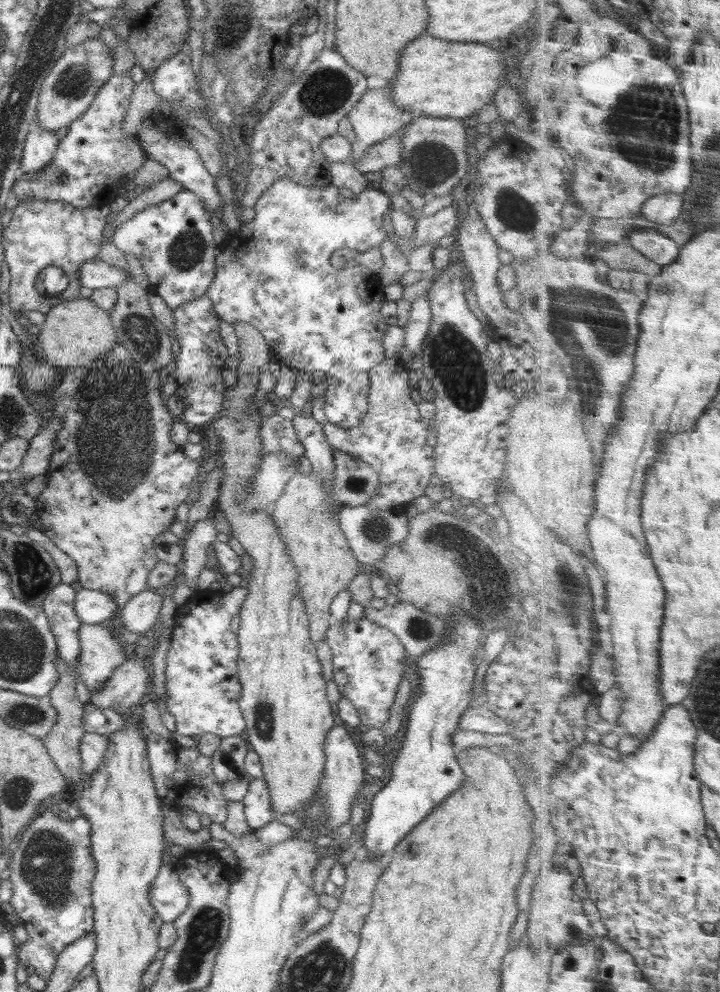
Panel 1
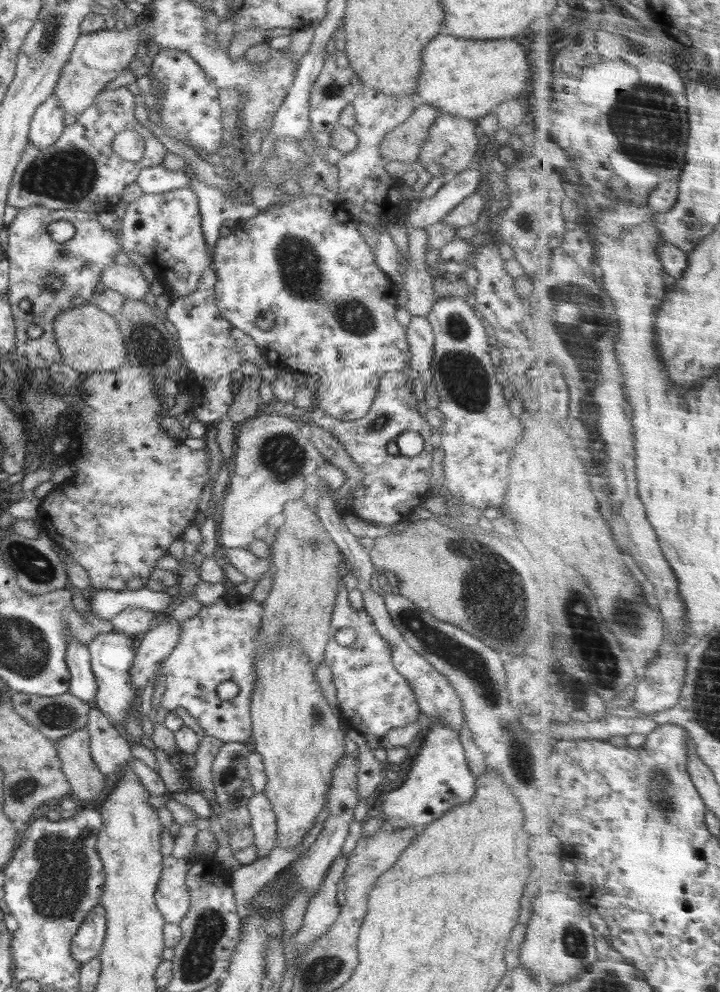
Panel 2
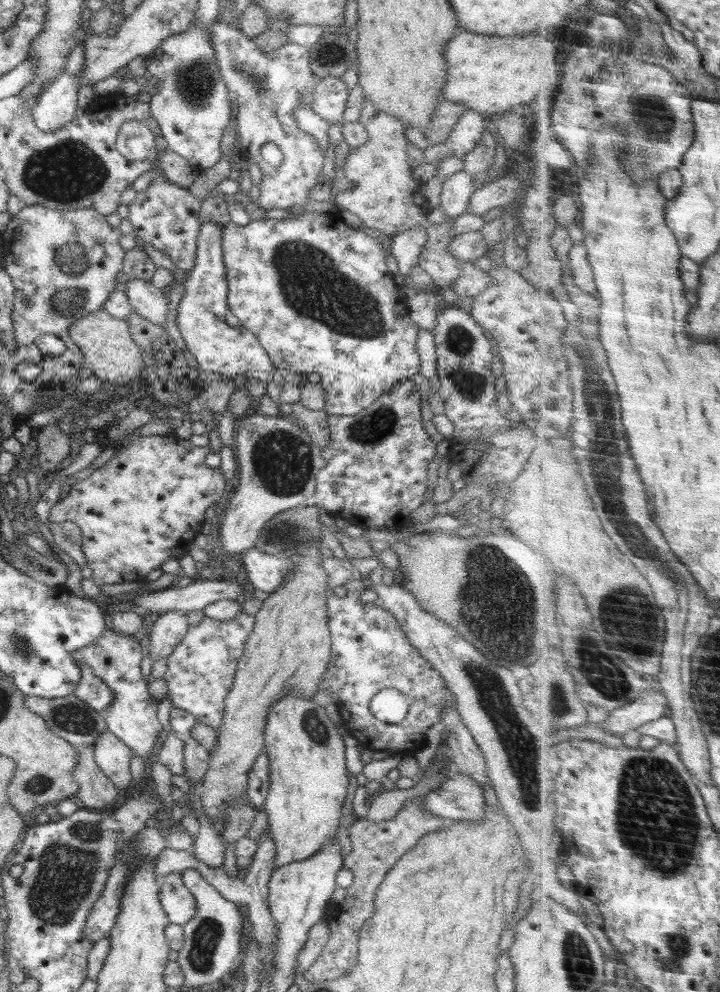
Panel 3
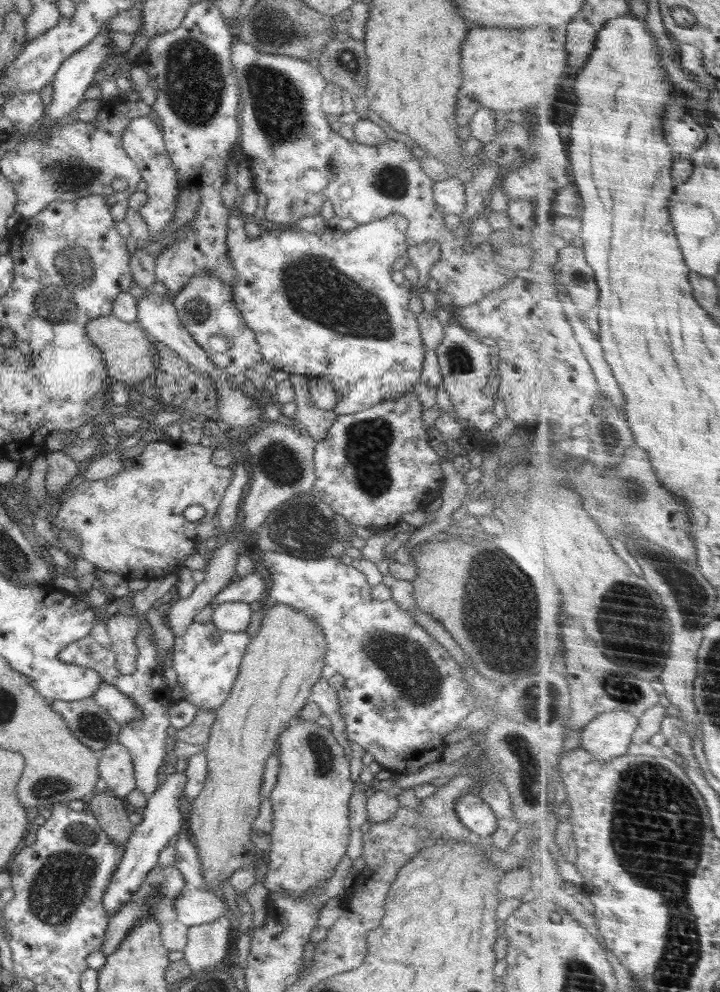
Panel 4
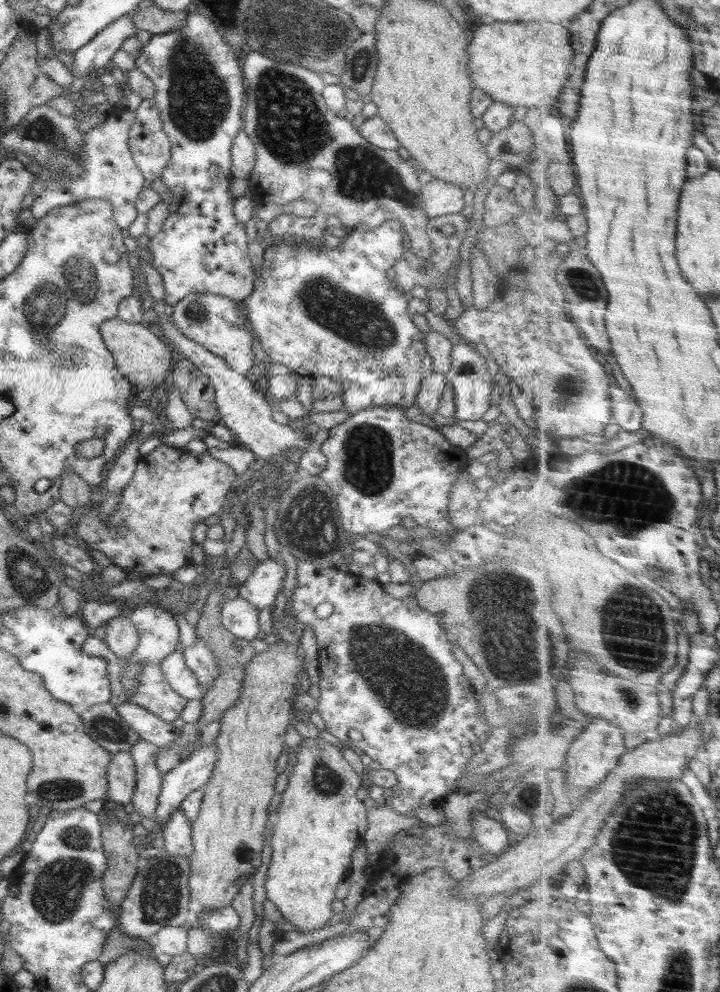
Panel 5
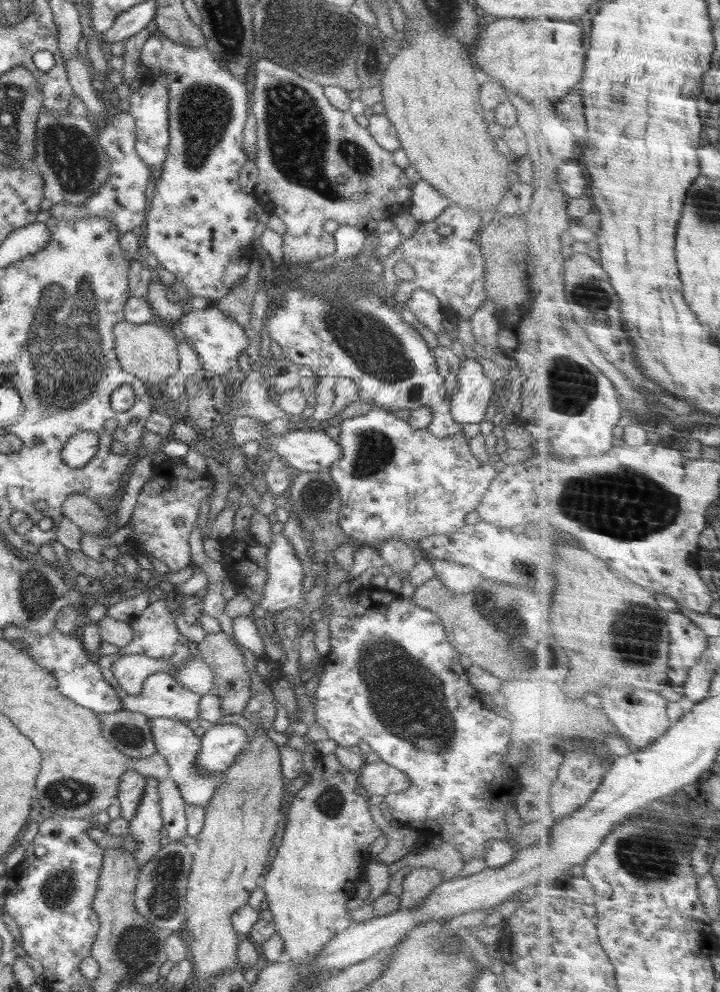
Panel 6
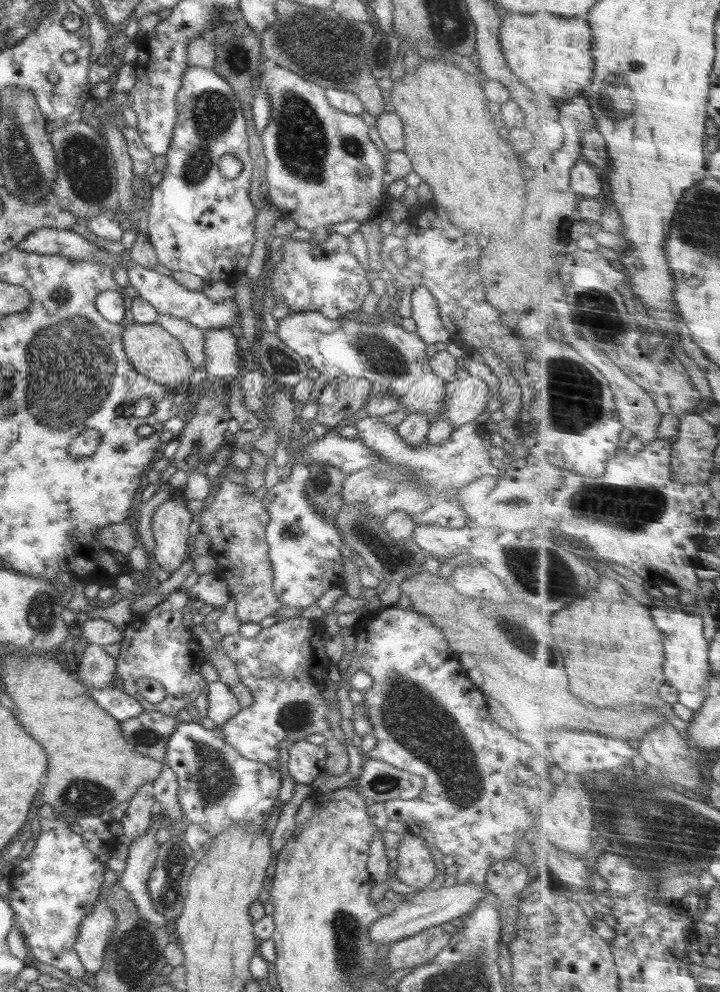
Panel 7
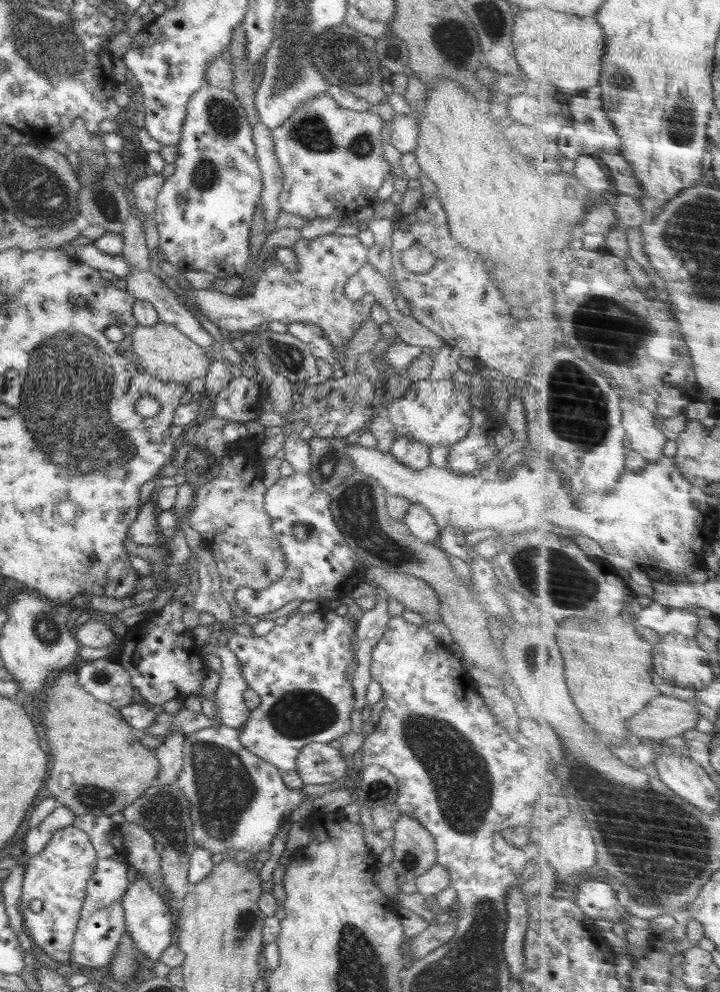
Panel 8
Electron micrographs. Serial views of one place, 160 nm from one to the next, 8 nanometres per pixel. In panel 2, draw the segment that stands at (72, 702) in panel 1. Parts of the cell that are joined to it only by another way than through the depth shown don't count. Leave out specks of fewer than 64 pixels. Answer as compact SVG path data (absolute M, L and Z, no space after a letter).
M82 729L54 743L71 792L80 798L82 805L92 806L101 800L102 790L106 788L106 777L94 764L89 740L87 729Z

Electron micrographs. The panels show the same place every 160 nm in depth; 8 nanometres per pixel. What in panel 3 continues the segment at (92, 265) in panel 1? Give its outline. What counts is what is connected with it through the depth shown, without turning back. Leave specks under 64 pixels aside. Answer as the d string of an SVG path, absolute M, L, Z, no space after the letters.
M128 279L125 293L134 311L162 327L168 314L169 302L164 290L156 288L151 281Z

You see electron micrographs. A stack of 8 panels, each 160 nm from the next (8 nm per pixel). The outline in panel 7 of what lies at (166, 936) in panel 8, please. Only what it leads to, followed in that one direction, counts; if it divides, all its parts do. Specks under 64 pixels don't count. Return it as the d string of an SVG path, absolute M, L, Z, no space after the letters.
M153 816L148 832L136 840L126 841L129 844L127 865L121 873L121 885L128 892L132 902L137 906L140 916L157 927L172 930L173 923L154 910L148 892L149 874L154 868L159 850L155 836L161 828L161 822Z

